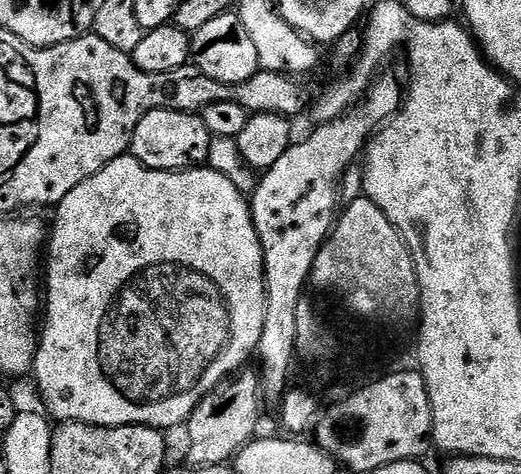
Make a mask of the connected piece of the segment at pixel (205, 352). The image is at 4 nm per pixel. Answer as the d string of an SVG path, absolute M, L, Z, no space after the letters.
M122 156L122 157L119 157L119 158L116 158L116 160L115 160L115 161L114 161L114 162L112 162L112 163L111 163L111 164L107 164L107 165L106 165L106 166L104 166L104 167L103 167L103 169L101 169L101 171L100 171L100 172L99 172L99 173L98 173L98 174L96 174L96 175L95 175L95 176L91 176L91 177L90 177L90 178L88 178L88 179L87 179L87 180L83 180L83 184L79 184L79 188L71 188L71 192L67 192L67 196L66 196L66 197L65 197L65 198L64 198L64 200L62 200L62 202L58 202L58 203L57 203L57 205L56 205L56 207L55 207L55 213L57 213L57 219L55 219L55 220L54 220L54 222L53 222L53 230L52 230L52 226L51 226L51 233L50 233L50 234L49 234L49 235L48 235L48 238L47 238L47 261L46 261L46 262L45 262L45 263L44 263L44 266L43 266L43 325L42 325L42 326L41 326L41 327L40 327L40 330L39 330L39 341L38 341L38 343L37 343L37 355L36 355L36 356L35 356L35 360L34 360L34 361L33 361L33 369L32 369L32 371L31 371L31 374L32 374L32 377L34 377L34 376L35 376L35 377L37 377L37 390L38 390L38 392L39 392L39 393L41 393L41 398L42 398L42 400L43 400L43 401L45 401L45 406L46 406L46 408L45 408L45 407L44 407L44 409L45 409L45 410L46 410L46 411L48 411L48 413L49 413L49 414L50 414L50 415L52 415L52 417L53 417L53 418L54 418L54 419L56 419L56 418L55 418L55 417L57 417L57 419L56 419L56 421L57 421L57 422L58 422L58 423L63 423L63 422L86 422L86 424L88 424L88 426L156 426L156 427L157 427L157 429L158 429L158 430L160 430L160 431L162 431L162 432L165 432L165 431L168 431L168 429L167 429L167 428L168 428L168 426L181 426L181 427L184 427L184 426L185 426L185 425L186 425L186 423L188 423L188 421L189 421L189 417L191 417L191 415L193 415L193 413L194 413L194 412L195 412L195 408L196 408L196 407L197 407L197 406L198 406L198 404L199 404L199 403L201 403L201 401L202 401L202 400L203 400L203 396L207 396L207 392L211 392L211 391L212 391L212 390L214 390L214 389L215 389L215 387L217 387L217 386L218 386L218 385L219 385L219 384L220 384L220 382L224 382L224 381L225 381L225 379L226 379L226 378L228 378L228 377L230 377L230 376L232 376L232 375L234 375L234 374L236 374L236 373L238 373L238 371L240 371L240 370L241 370L241 369L242 369L242 367L244 367L244 366L245 366L245 365L246 365L246 363L248 363L248 362L245 362L245 361L247 361L247 360L248 360L248 358L249 358L249 357L250 357L250 358L251 358L251 359L252 359L252 358L253 358L253 357L254 357L254 355L256 355L256 353L257 353L257 345L258 345L258 344L259 344L259 340L260 340L260 339L261 339L261 337L262 337L262 336L263 336L263 316L264 316L264 315L265 315L265 265L264 265L264 264L263 264L263 248L262 248L262 247L261 247L261 245L260 245L260 244L259 244L259 236L258 236L258 235L257 235L257 233L256 233L256 232L255 232L255 224L254 224L254 223L253 223L253 211L252 211L252 209L251 209L251 202L250 202L250 199L249 199L249 198L248 198L248 197L246 197L246 195L244 195L244 194L242 194L242 193L241 193L241 190L240 190L240 189L239 189L239 188L235 188L235 184L231 184L231 180L227 180L227 176L223 176L223 175L222 175L222 174L220 174L220 173L219 173L219 172L215 172L215 171L214 171L214 170L210 170L210 169L208 169L208 168L194 168L194 169L192 169L192 170L176 170L176 171L175 171L175 172L159 172L159 171L158 171L158 170L152 170L152 169L151 169L151 168L147 168L147 167L146 167L146 166L144 166L144 165L143 165L143 164L142 164L142 163L141 163L141 162L140 162L140 161L139 161L139 160L138 160L138 158L135 158L135 157L132 157L132 156Z

